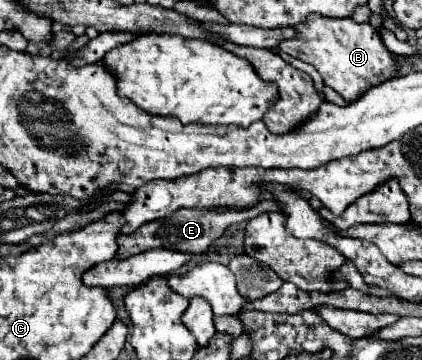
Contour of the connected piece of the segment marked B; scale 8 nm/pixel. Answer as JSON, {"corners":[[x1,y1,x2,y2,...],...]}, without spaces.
{"corners":[[308,16,308,22,296,26,300,34,288,42,282,42,278,48,286,54,312,64,324,78,324,82,336,90,346,102,356,100,362,92,386,82,388,78,396,78,400,72,400,64,396,56,384,46,378,30,372,24,358,24,352,18,324,18,324,16]]}

